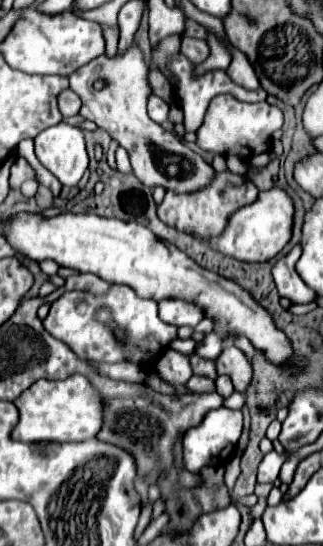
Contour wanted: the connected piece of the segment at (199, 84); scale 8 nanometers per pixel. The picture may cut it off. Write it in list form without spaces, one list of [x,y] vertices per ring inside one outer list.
[[[181,52],[169,56],[165,68],[167,68],[167,70],[171,72],[171,76],[175,78],[175,98],[177,98],[179,108],[181,108],[183,114],[185,114],[183,124],[185,124],[185,130],[187,130],[187,132],[195,132],[195,130],[203,124],[203,116],[205,116],[205,112],[207,112],[211,100],[213,100],[215,96],[219,96],[219,94],[231,94],[231,96],[235,96],[237,100],[243,100],[243,102],[259,102],[259,100],[265,100],[265,98],[267,98],[267,94],[265,94],[263,88],[245,90],[245,88],[237,86],[237,84],[227,76],[225,70],[209,70],[209,72],[205,72],[205,74],[201,74],[201,76],[195,76],[197,64],[193,64],[193,62],[191,62],[187,56],[183,56]]]

